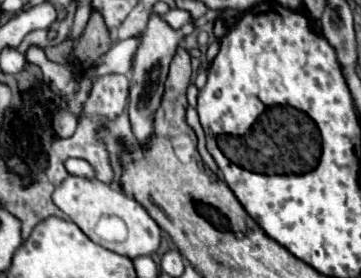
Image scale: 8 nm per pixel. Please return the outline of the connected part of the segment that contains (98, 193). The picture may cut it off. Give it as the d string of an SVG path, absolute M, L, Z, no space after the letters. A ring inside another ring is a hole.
M68 175L54 191L52 201L94 241L100 243L102 247L126 255L130 259L142 257L142 255L152 255L158 251L160 247L160 235L162 229L158 227L158 223L148 215L148 211L134 199L128 197L116 189L112 189L110 185L98 181L98 179L86 179L86 177L76 177L76 175ZM114 223L118 223L120 227L126 225L126 233L122 235L120 231L114 231Z

